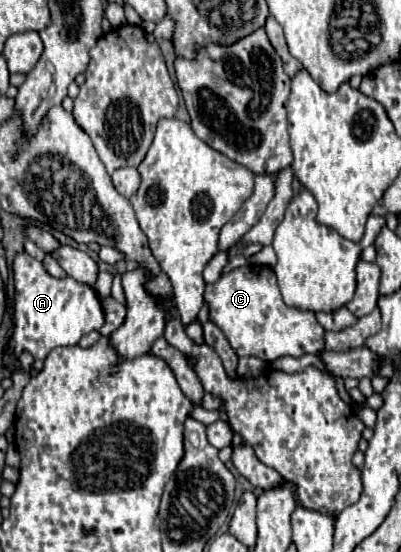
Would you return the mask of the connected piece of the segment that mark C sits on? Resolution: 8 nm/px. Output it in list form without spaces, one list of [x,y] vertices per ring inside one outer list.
[[[253,264],[253,266],[243,266],[243,268],[231,270],[229,274],[221,276],[219,282],[207,284],[205,302],[209,304],[209,320],[223,330],[225,338],[229,340],[229,344],[237,356],[255,356],[265,362],[273,362],[281,356],[299,358],[303,354],[317,354],[323,350],[323,334],[325,334],[323,326],[317,322],[317,318],[311,310],[293,308],[283,302],[275,272],[269,266]]]

